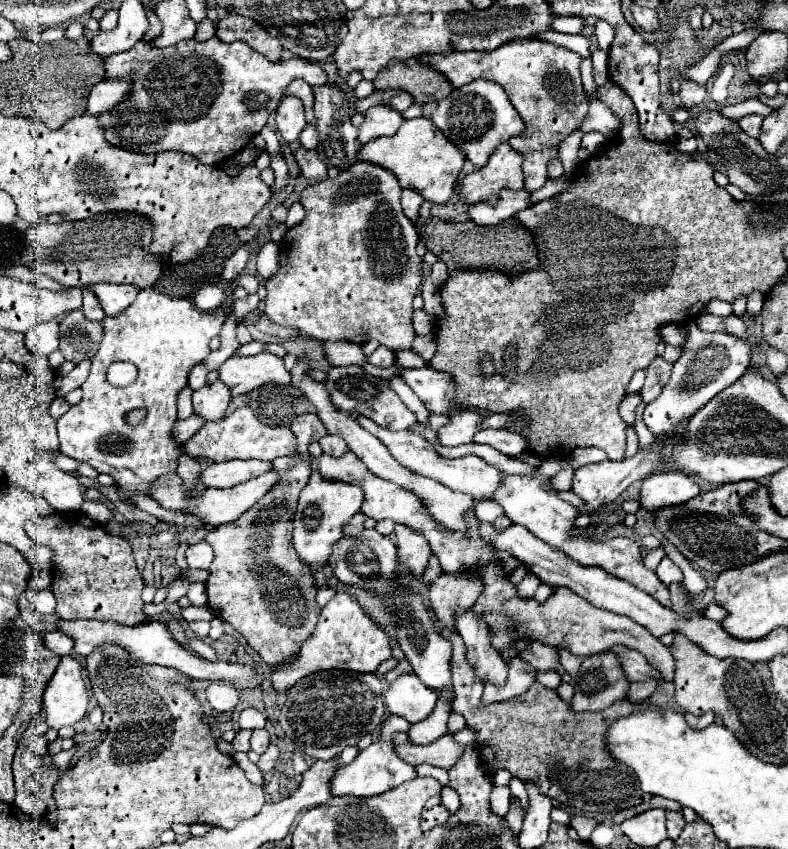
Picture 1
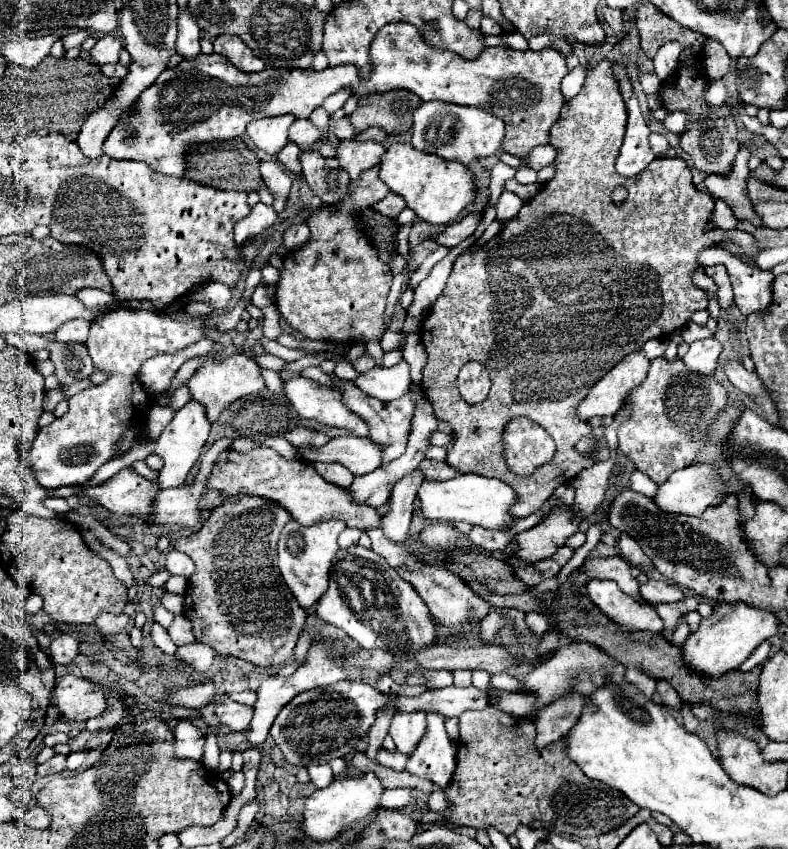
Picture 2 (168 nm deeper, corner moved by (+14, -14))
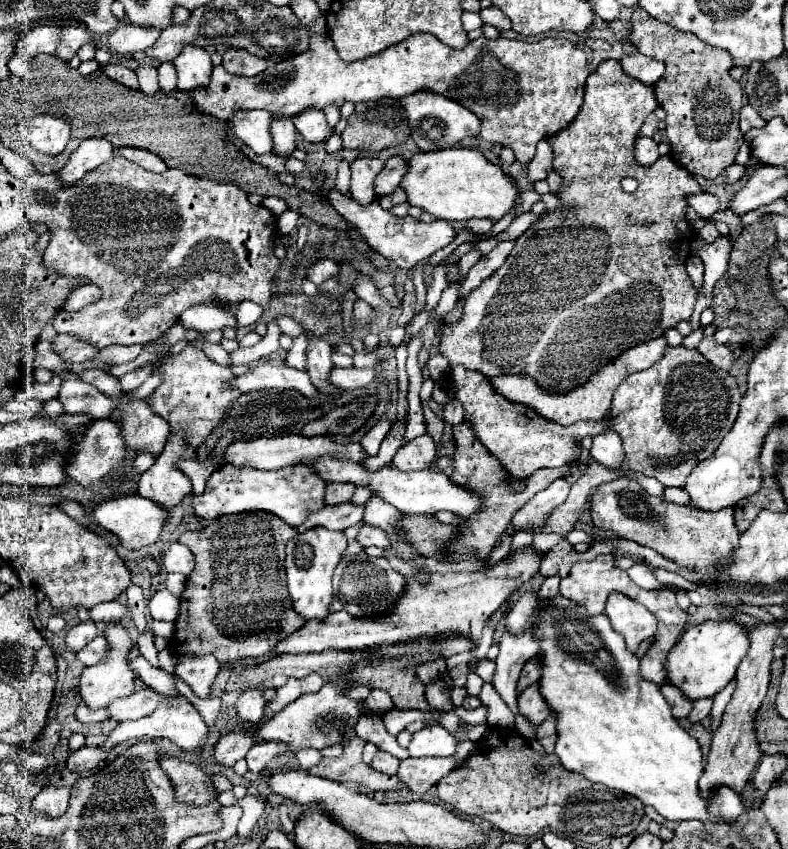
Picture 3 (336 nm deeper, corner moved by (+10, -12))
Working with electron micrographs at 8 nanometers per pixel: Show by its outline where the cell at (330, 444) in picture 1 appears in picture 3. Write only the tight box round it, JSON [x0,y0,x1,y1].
[326,481,354,505]

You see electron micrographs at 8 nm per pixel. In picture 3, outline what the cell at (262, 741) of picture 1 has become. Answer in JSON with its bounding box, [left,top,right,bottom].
[246,741,280,773]

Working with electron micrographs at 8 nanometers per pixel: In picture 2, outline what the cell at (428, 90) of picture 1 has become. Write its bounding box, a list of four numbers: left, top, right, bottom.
[348,89,422,135]

